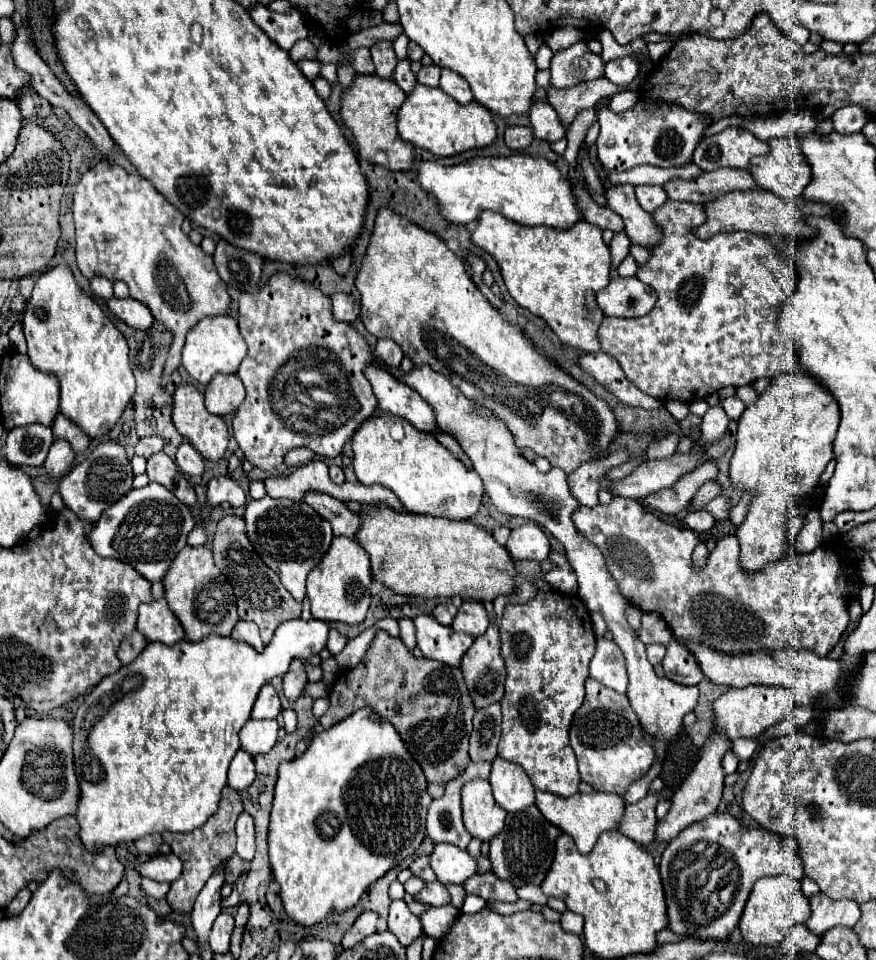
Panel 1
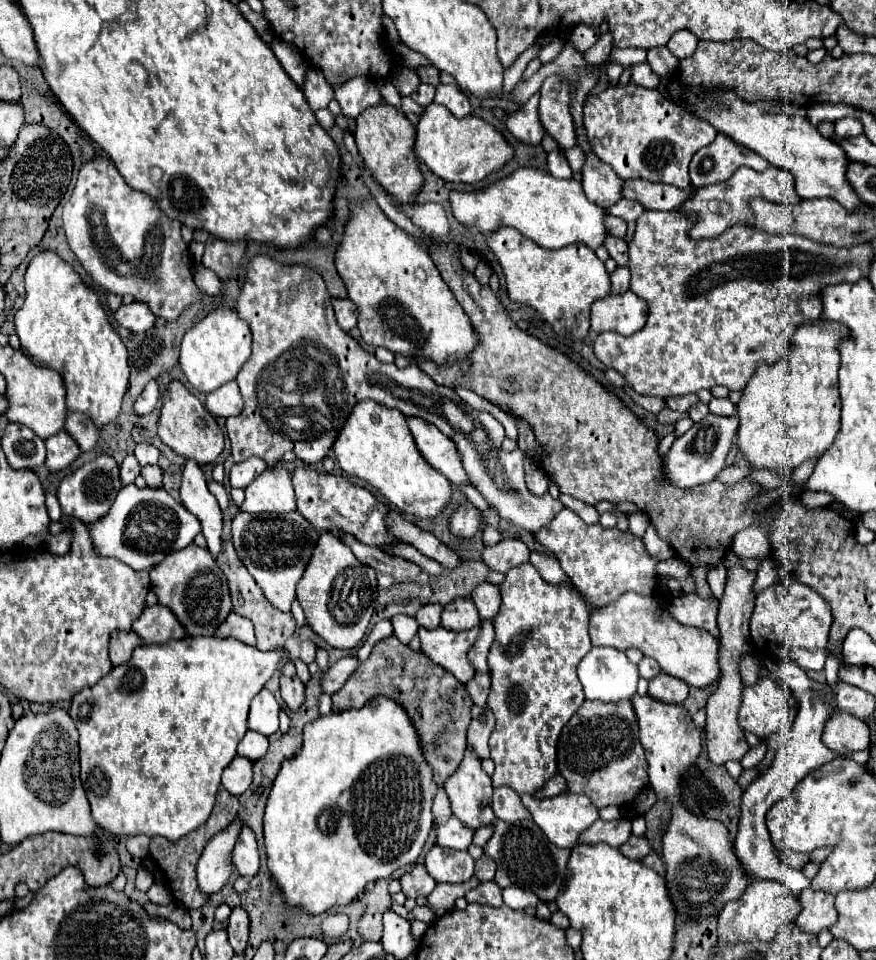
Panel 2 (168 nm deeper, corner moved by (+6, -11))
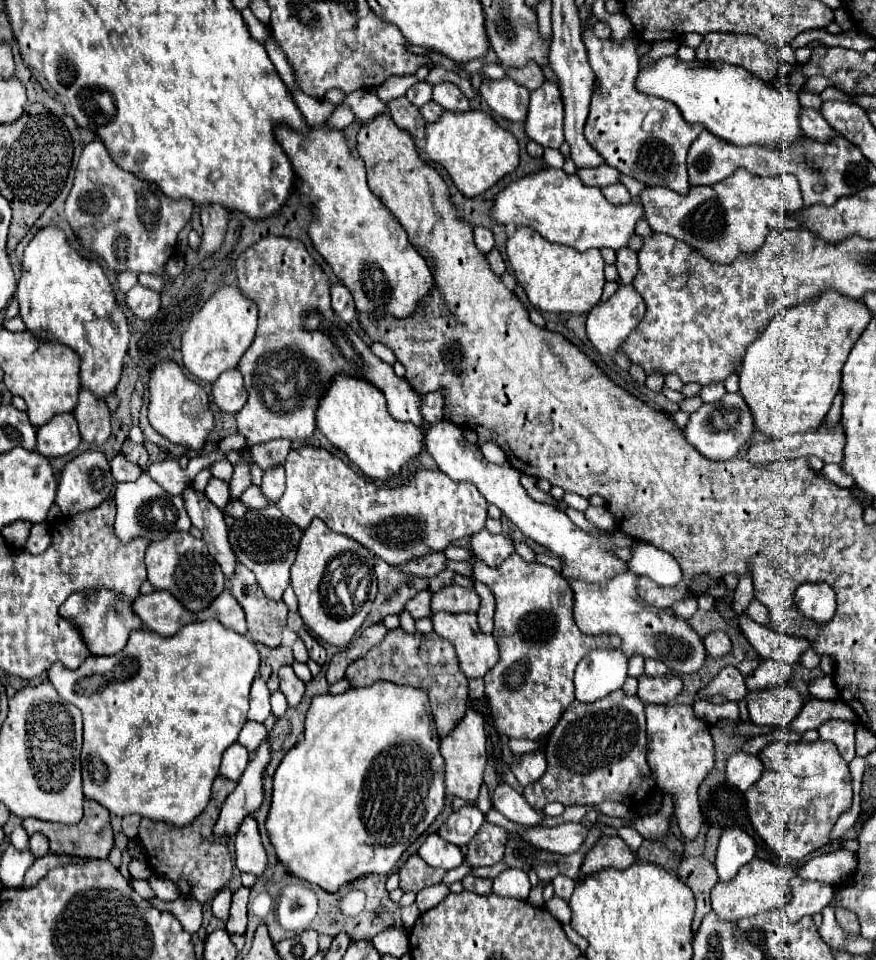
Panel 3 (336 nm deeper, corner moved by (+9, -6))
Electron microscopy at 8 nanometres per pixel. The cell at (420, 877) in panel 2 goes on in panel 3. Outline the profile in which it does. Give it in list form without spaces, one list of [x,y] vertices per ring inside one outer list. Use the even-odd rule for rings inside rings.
[[[412,855],[412,857],[408,857],[408,861],[398,871],[398,875],[400,875],[400,889],[404,893],[408,893],[408,891],[418,893],[424,887],[440,883],[444,873],[446,873],[444,869],[434,869],[428,863],[424,863],[418,855]]]

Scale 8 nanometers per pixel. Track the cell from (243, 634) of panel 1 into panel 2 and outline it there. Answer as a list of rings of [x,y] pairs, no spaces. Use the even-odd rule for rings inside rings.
[[[229,614],[229,618],[221,624],[221,630],[215,634],[217,638],[235,638],[243,644],[255,646],[255,634],[253,634],[253,624],[239,616],[239,614]]]

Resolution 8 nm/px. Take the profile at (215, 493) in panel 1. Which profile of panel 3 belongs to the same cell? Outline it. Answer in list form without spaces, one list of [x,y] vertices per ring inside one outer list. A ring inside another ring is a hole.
[[[210,479],[208,487],[206,487],[206,497],[212,499],[222,509],[222,505],[226,505],[226,501],[230,499],[230,495],[228,495],[228,483],[224,483],[220,479]]]

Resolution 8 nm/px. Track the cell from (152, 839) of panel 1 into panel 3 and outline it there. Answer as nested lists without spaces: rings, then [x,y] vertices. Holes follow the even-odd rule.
[[[130,815],[130,817],[122,817],[122,831],[126,833],[126,837],[136,837],[138,833],[138,823],[142,817],[138,815]]]

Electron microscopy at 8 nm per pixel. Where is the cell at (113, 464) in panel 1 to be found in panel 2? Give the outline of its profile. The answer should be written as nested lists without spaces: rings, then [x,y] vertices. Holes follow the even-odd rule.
[[[101,454],[101,456],[93,458],[91,462],[83,464],[73,474],[65,476],[63,482],[59,484],[57,498],[59,498],[61,510],[63,510],[65,516],[73,516],[73,518],[79,518],[85,524],[89,524],[89,522],[95,522],[95,518],[101,518],[101,516],[105,516],[109,512],[109,506],[115,502],[117,490],[121,490],[119,466],[113,460],[113,456]]]

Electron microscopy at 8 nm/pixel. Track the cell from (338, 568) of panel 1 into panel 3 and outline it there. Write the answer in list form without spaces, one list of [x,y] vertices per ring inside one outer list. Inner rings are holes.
[[[314,519],[298,543],[296,561],[290,567],[290,585],[298,597],[298,613],[306,627],[326,643],[346,647],[362,627],[376,597],[374,553]]]

